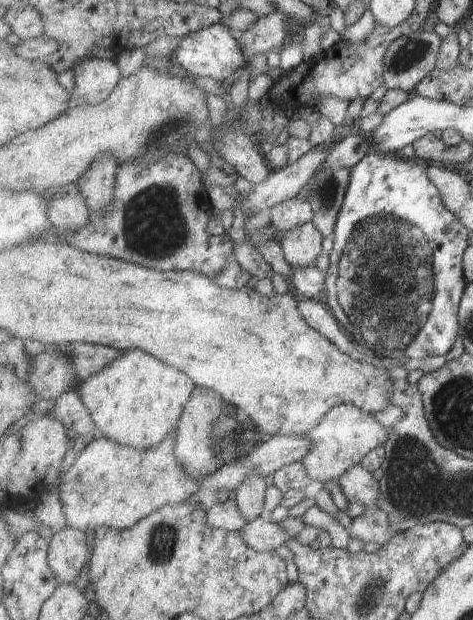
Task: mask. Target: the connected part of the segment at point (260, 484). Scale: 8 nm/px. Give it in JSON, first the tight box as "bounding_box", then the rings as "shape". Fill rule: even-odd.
{"bounding_box":[236,474,269,521],"shape":[[[251,474],[236,491],[236,501],[248,521],[262,516],[261,510],[265,503],[269,478],[261,474]]]}

